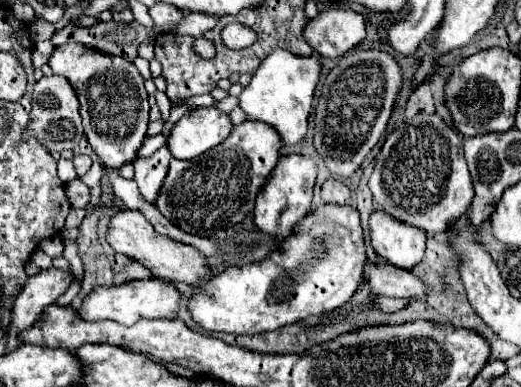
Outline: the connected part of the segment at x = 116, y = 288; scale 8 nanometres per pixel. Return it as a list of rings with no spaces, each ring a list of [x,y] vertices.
[[[136,279],[128,281],[122,285],[112,285],[112,287],[100,287],[94,293],[90,293],[80,307],[80,317],[88,321],[98,321],[98,319],[112,319],[122,325],[134,325],[138,319],[172,319],[178,313],[178,301],[182,299],[180,291],[166,281],[160,279]]]

